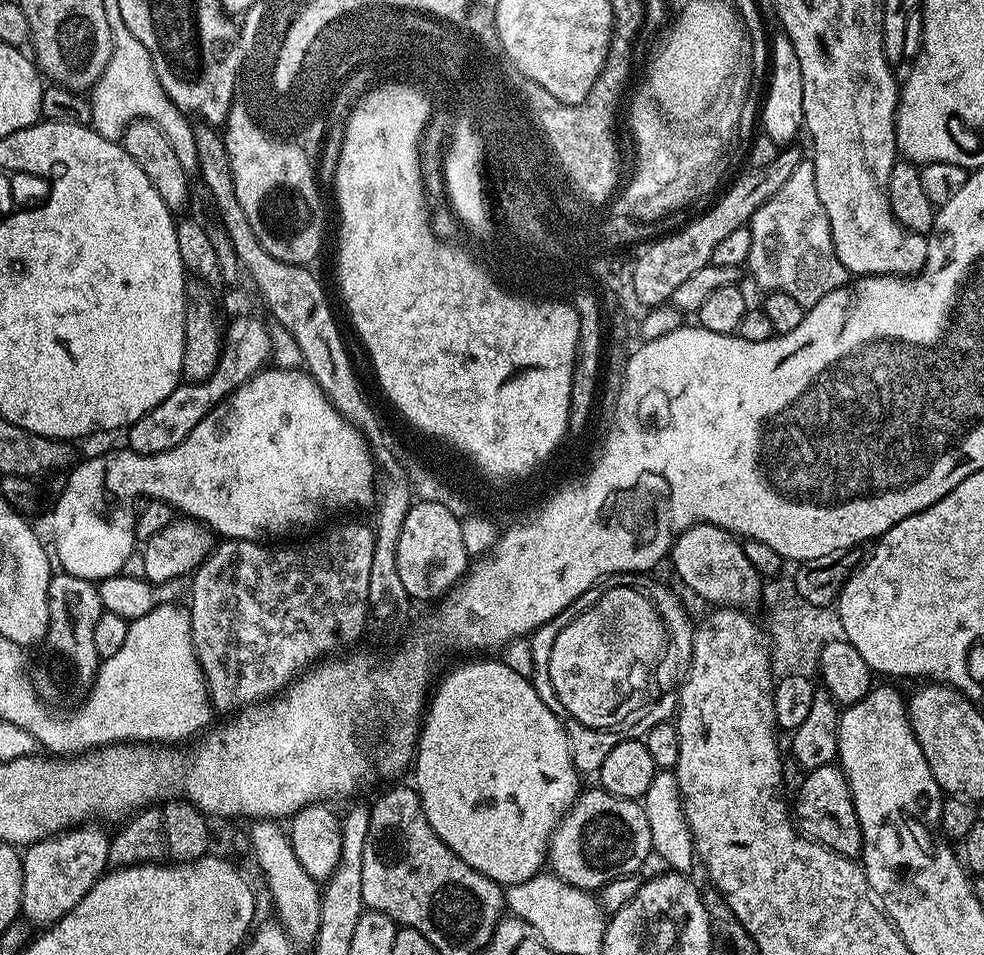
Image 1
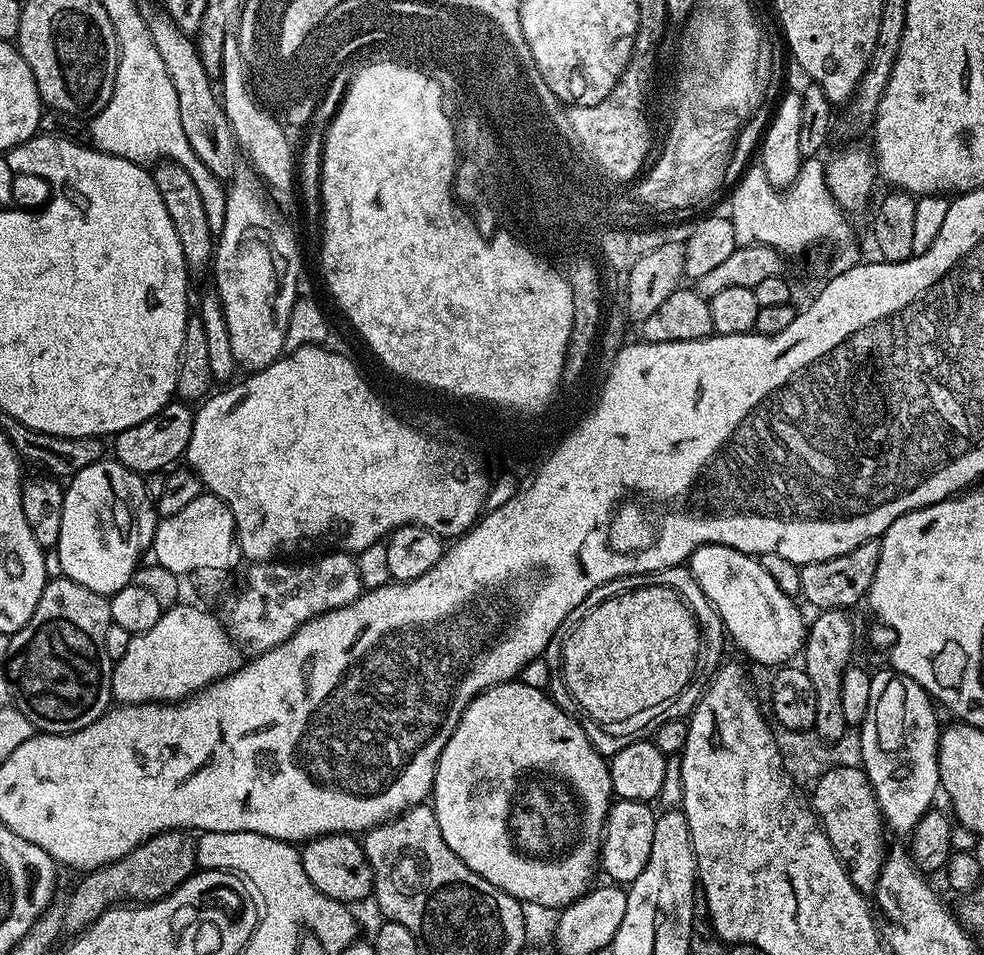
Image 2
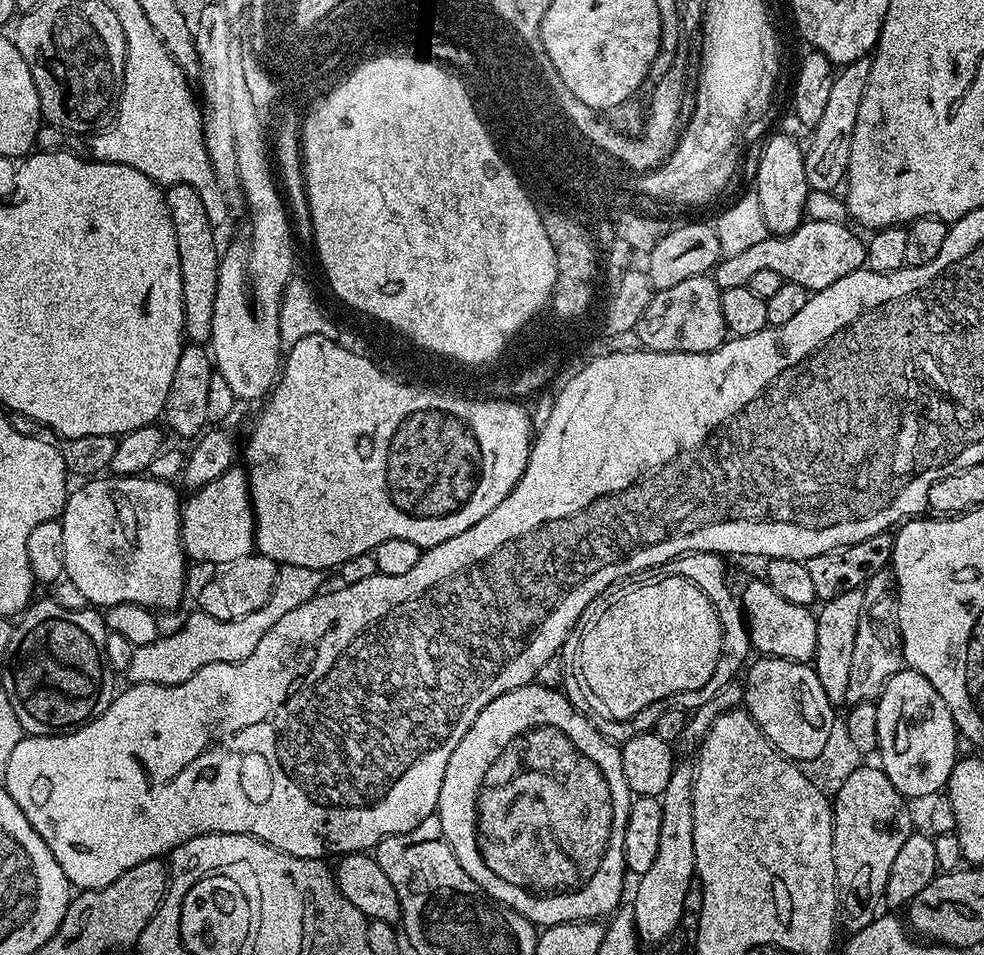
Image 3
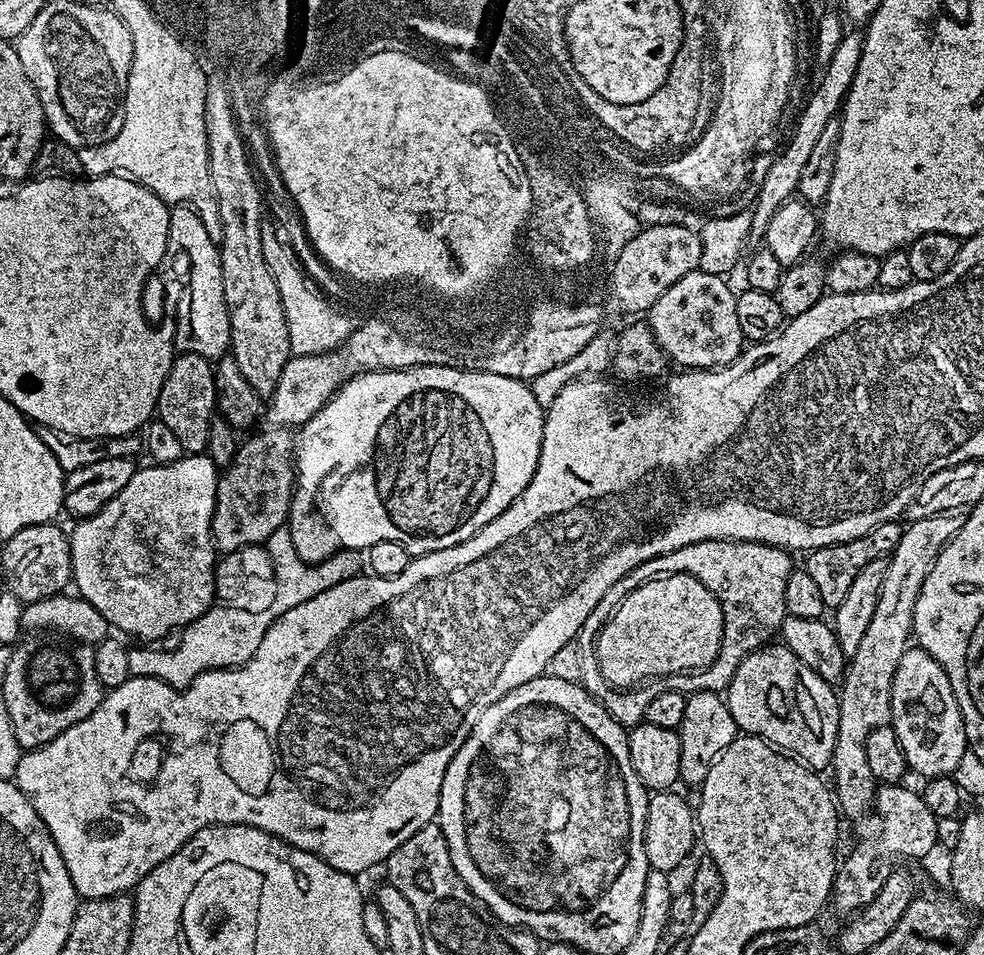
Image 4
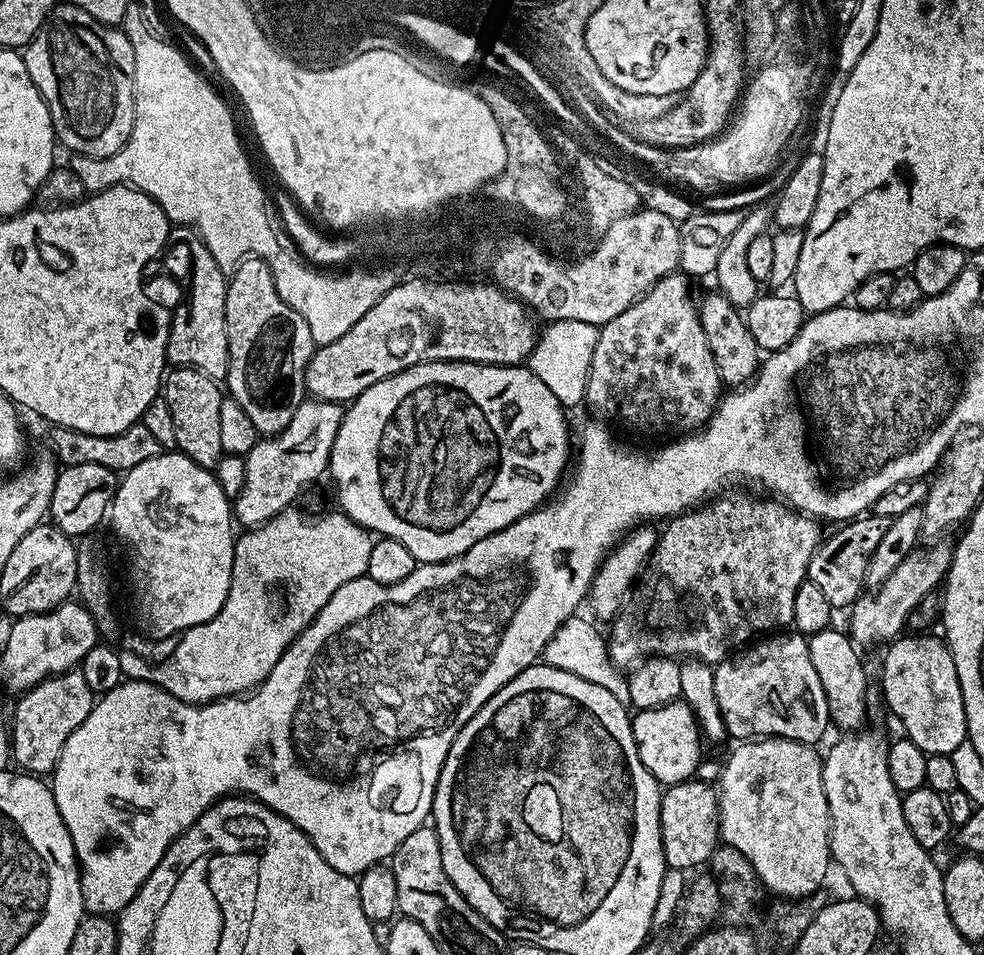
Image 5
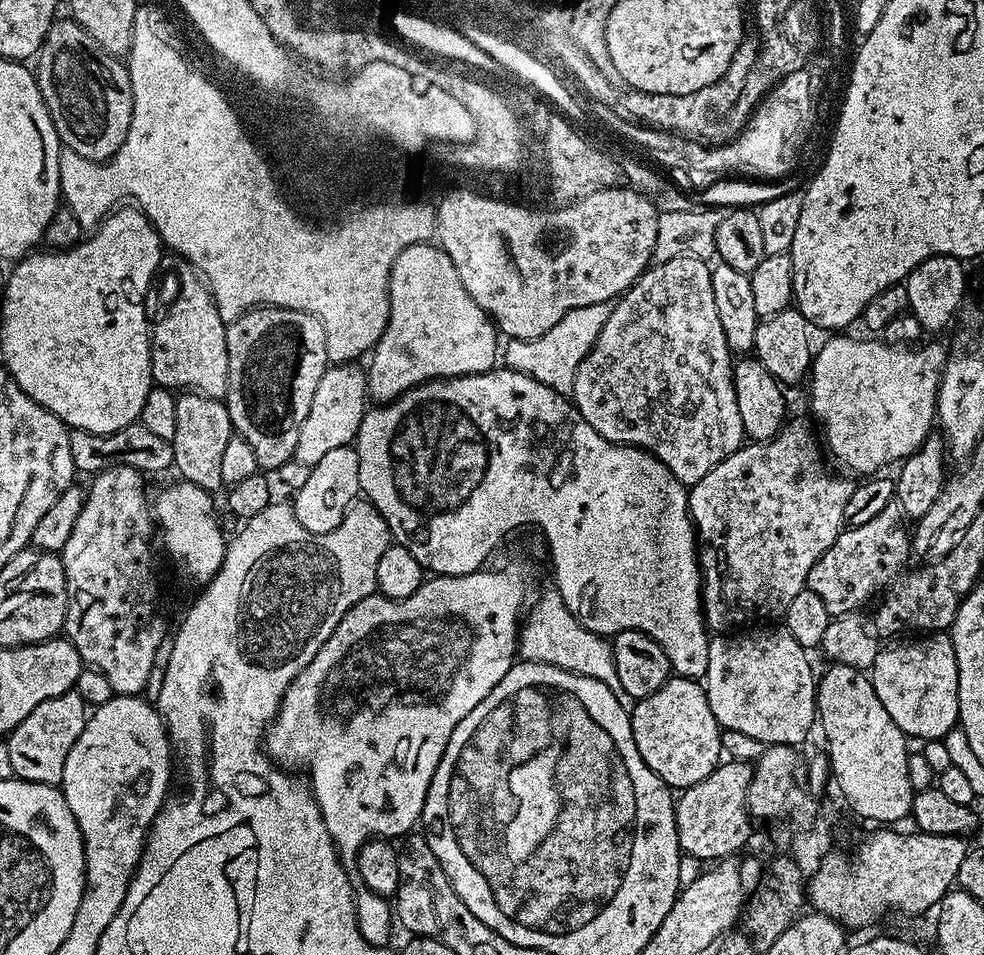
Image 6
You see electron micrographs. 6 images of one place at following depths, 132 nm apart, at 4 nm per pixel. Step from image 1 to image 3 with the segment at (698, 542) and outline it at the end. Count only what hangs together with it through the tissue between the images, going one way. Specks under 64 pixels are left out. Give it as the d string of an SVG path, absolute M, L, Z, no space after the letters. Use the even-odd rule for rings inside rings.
M767 579L752 580L742 592L742 607L748 621L748 636L752 640L753 649L761 657L777 656L778 659L788 659L808 662L816 654L816 617L802 606L794 606L794 602L786 602L782 594L774 594Z

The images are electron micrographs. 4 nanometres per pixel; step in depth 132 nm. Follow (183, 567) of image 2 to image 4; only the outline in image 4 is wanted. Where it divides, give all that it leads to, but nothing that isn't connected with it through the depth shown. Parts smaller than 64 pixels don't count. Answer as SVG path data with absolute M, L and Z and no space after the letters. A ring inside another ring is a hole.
M265 427L265 432L241 443L232 463L219 473L216 481L216 505L212 515L212 543L221 553L238 551L242 547L263 545L274 530L285 527L288 507L292 501L292 489L296 486L294 463L294 436L289 429Z

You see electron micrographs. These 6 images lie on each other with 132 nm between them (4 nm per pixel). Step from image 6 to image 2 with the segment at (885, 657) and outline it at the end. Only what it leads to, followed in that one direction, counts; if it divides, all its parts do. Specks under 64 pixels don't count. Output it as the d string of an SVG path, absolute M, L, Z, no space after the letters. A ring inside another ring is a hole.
M885 666L881 672L872 672L870 682L870 706L866 710L866 718L858 725L861 742L861 765L868 775L870 786L878 798L880 812L889 833L907 837L914 826L933 807L932 799L941 791L940 771L938 770L938 754L936 745L940 743L942 724L936 721L937 709L928 692L914 678L906 678L906 674Z

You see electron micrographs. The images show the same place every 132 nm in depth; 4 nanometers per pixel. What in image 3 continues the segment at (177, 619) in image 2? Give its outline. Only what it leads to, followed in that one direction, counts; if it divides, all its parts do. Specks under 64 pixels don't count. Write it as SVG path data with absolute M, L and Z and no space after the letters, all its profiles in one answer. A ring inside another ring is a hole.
M286 564L279 569L268 603L253 613L237 620L219 621L210 614L193 611L178 634L169 637L158 636L149 645L134 647L134 658L130 658L127 679L130 678L132 684L181 684L186 682L186 678L202 670L202 666L237 664L254 654L254 646L262 642L262 634L266 634L266 630L270 630L270 626L274 626L274 622L278 622L282 614L294 610L294 606L302 606L302 602L317 595L325 587L324 576L325 573L318 568Z

